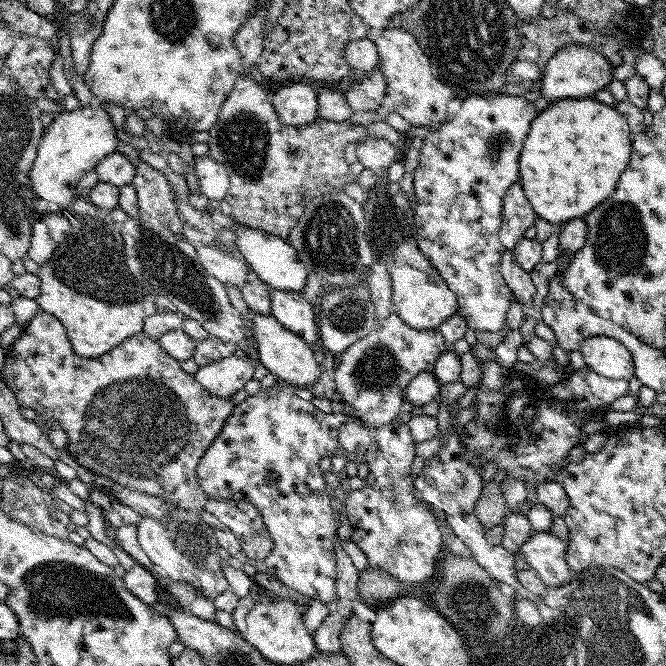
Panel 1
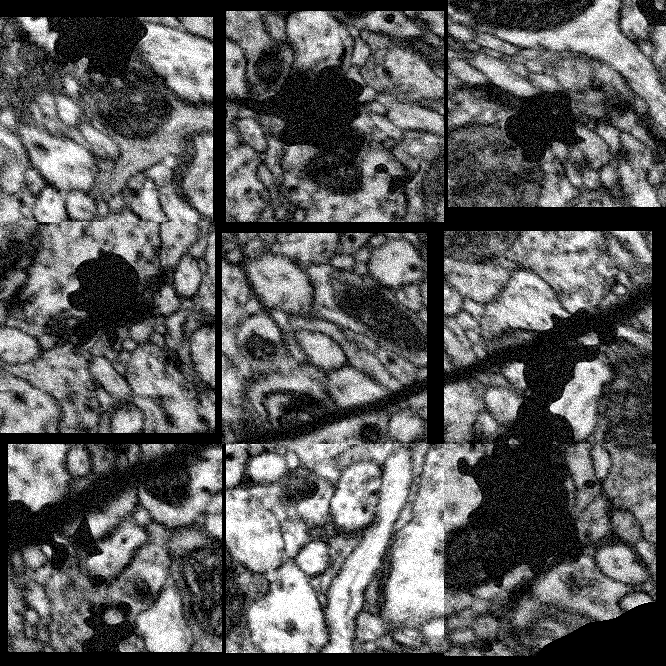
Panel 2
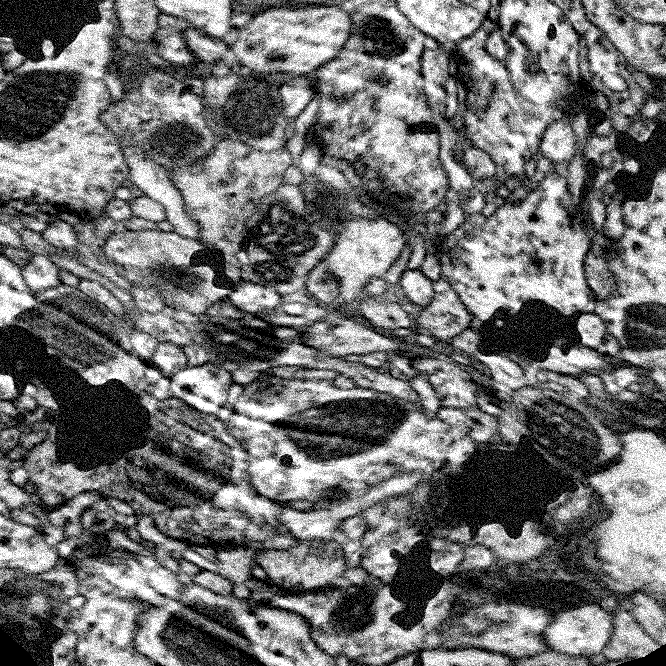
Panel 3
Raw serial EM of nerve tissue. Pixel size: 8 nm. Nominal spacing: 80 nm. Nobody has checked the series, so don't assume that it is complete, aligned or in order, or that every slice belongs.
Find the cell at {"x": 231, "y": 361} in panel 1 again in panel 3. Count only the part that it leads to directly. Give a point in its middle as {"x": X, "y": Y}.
{"x": 205, "y": 387}

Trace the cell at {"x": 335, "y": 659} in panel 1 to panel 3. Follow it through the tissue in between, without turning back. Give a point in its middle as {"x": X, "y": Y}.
{"x": 383, "y": 624}

